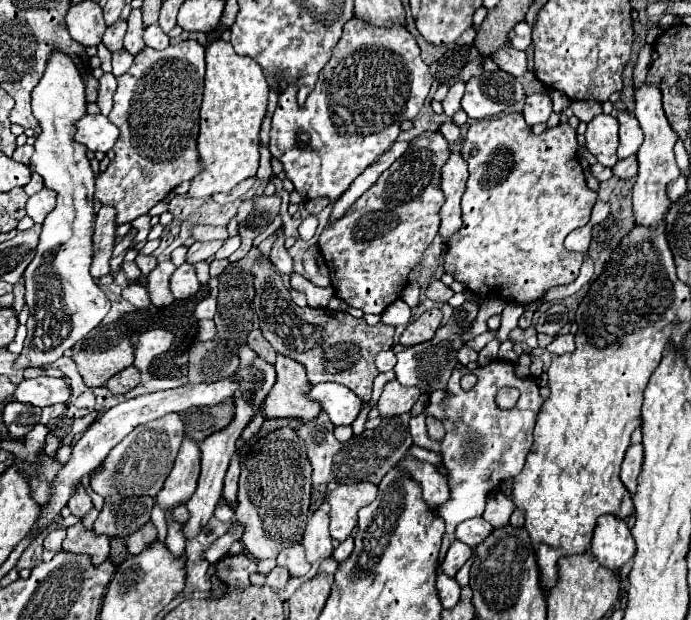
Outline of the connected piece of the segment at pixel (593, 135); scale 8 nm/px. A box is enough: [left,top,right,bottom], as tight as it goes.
[585,114,619,168]

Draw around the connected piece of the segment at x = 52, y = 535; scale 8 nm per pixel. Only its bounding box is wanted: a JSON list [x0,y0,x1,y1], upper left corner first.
[45,528,65,552]

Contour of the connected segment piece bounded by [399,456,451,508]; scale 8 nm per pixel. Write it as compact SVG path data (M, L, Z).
M405 456L399 462L399 466L403 466L403 470L407 470L417 482L421 482L423 498L431 508L437 508L439 504L445 504L451 498L449 482L447 482L445 474L441 474L433 464L419 462L419 460Z

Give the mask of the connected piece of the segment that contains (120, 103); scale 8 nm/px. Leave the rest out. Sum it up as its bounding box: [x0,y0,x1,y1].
[95,40,205,226]

